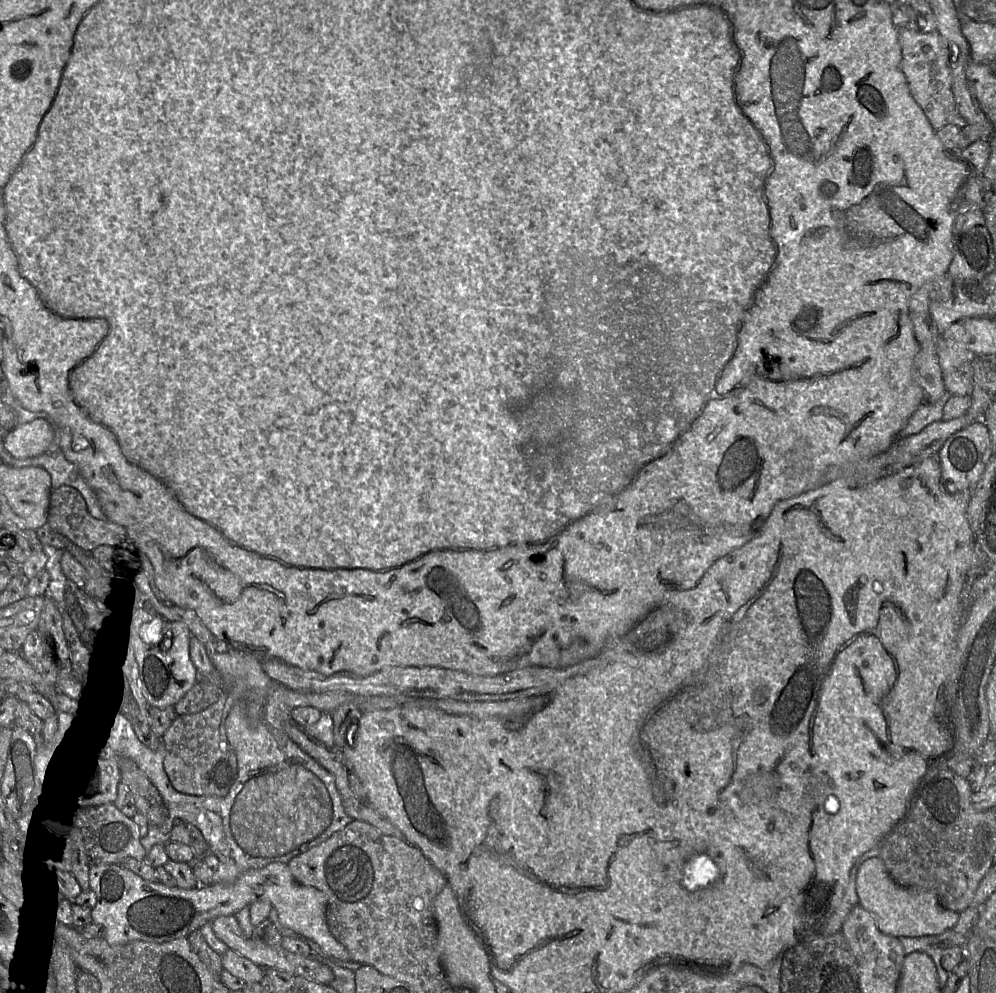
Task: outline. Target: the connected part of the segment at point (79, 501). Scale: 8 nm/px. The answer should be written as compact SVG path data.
M62 485L51 491L47 523L51 529L87 552L92 552L100 546L115 548L118 551L128 549L127 539L121 529L107 518L93 517L84 497L72 486Z

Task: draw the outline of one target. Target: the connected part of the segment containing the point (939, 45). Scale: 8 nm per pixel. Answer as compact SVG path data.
M907 26L897 27L902 50L901 69L914 100L921 107L931 126L936 131L947 123L963 128L966 122L960 115L956 114L949 48L946 40L938 30L922 33L910 30Z

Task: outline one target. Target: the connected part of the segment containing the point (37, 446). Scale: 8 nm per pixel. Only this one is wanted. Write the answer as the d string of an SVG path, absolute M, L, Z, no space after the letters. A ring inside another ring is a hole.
M37 418L7 432L3 442L13 457L26 459L46 452L54 439L54 426L46 419Z

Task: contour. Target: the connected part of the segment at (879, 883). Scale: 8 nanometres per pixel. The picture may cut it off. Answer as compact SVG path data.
M880 857L865 860L858 868L856 888L860 904L873 916L878 928L895 937L935 936L952 929L960 913L944 907L930 890L911 889L899 885L890 876Z

